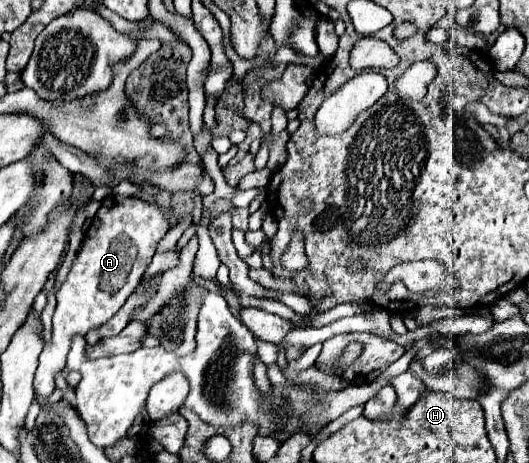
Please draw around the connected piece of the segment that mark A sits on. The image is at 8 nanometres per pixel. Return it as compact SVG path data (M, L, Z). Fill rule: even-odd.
M113 198L101 202L99 212L89 226L83 246L73 260L73 268L57 292L57 308L53 314L53 332L45 344L37 374L34 377L36 394L49 397L55 390L55 378L65 370L67 354L73 336L85 336L89 330L103 326L115 316L123 302L137 288L143 272L151 264L157 242L165 236L167 222L159 206L151 206L141 198Z

